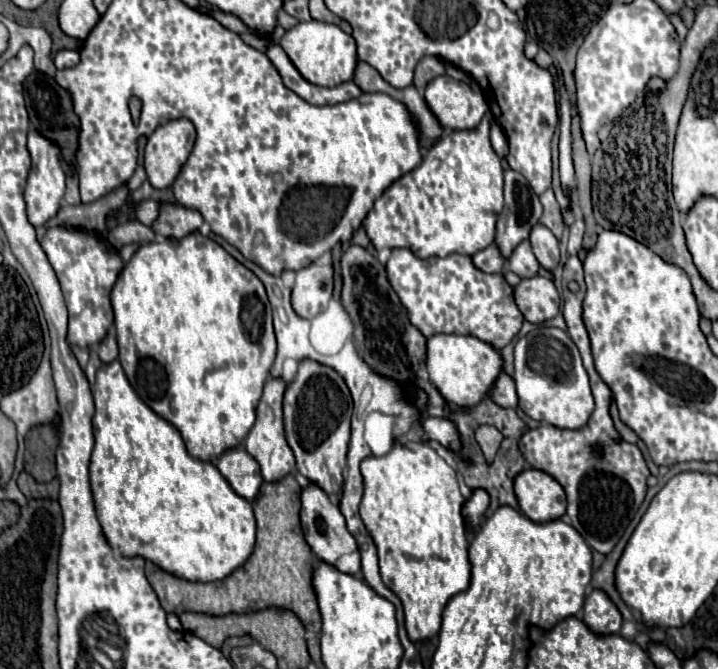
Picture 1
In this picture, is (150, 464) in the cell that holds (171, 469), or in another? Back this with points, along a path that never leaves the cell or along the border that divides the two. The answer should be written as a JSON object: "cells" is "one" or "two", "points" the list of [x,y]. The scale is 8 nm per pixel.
{"cells":"one","points":[[162,465]]}

